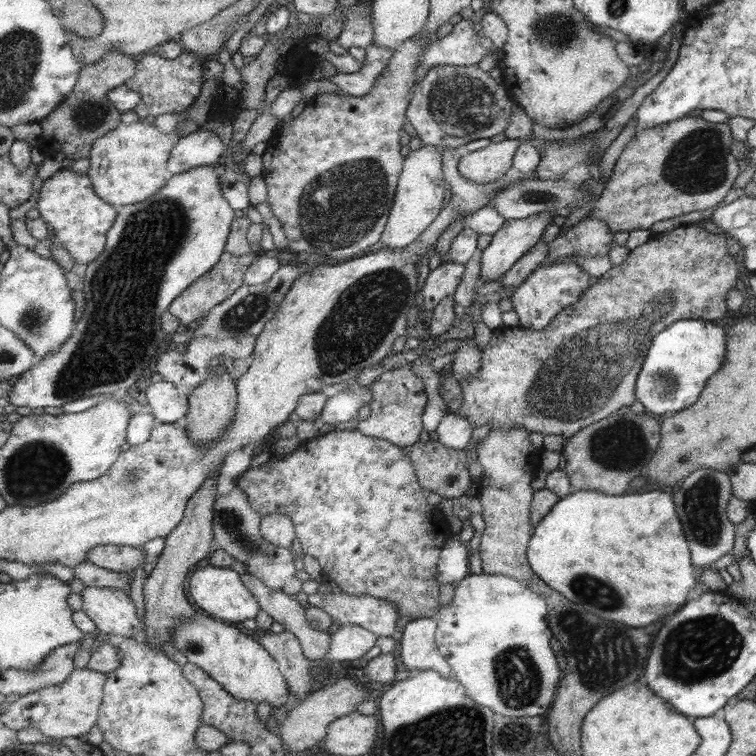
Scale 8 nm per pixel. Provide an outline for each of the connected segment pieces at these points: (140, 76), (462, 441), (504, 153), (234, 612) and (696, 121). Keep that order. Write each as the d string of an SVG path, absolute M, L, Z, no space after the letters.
M182 52L175 59L142 54L137 57L137 74L128 79L125 85L128 89L140 93L140 102L132 108L141 120L153 119L161 114L175 114L186 111L198 98L204 78L204 64L206 60L198 55Z
M449 413L440 420L436 429L438 441L448 446L448 448L465 450L468 442L472 439L474 426L468 422L468 418Z
M504 139L497 144L459 158L458 171L461 176L478 184L486 184L512 174L513 159L517 154L520 139Z
M212 564L195 571L190 577L190 596L195 604L212 618L221 619L223 622L242 624L245 620L255 620L258 612L257 597L250 592L242 575L230 568L218 568Z
M686 116L655 128L638 131L624 147L614 166L614 172L606 178L606 186L587 216L605 221L610 228L614 228L614 232L645 234L660 220L714 208L718 202L724 201L728 190L736 182L736 176L740 174L740 166L732 152L734 140L733 129L726 122L712 124L701 116Z

